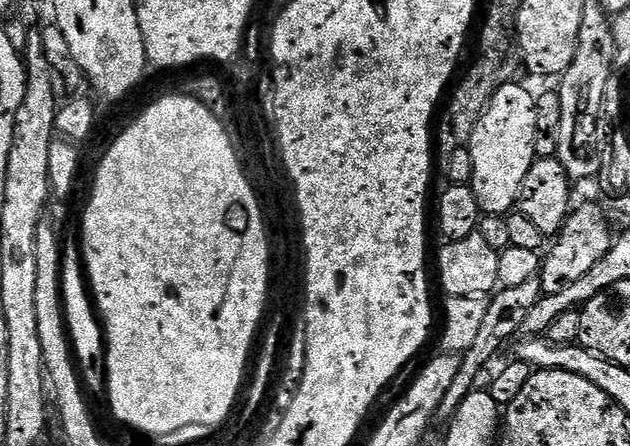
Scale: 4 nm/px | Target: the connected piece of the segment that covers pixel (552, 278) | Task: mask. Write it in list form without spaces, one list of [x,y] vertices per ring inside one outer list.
[[[587,203],[584,207],[576,206],[567,216],[566,225],[552,242],[556,243],[552,245],[551,252],[549,247],[541,259],[541,270],[537,278],[543,286],[544,295],[561,293],[569,289],[569,285],[581,281],[581,277],[585,277],[585,273],[589,273],[589,269],[593,269],[593,265],[597,265],[601,257],[605,257],[605,253],[609,253],[613,234],[611,235],[611,227],[607,224],[608,212],[604,211],[595,203]]]

